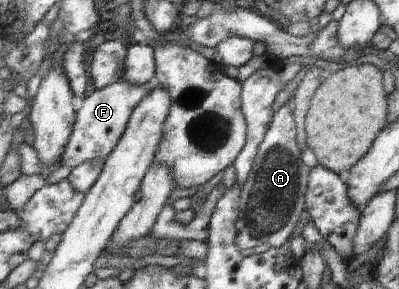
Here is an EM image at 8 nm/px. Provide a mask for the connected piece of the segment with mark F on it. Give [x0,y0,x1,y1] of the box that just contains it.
[59,79,155,170]

